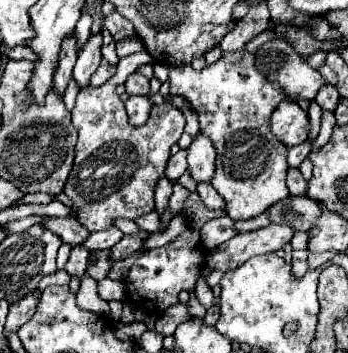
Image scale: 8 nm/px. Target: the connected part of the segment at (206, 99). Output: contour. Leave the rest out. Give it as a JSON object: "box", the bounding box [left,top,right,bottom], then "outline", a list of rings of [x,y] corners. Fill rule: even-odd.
{"box":[169,50,289,220],"outline":[[[247,50],[223,52],[223,56],[215,64],[205,66],[199,72],[195,72],[189,64],[173,66],[169,68],[169,82],[171,82],[171,94],[179,94],[189,100],[189,104],[199,116],[201,132],[217,148],[217,170],[211,184],[225,198],[227,216],[231,216],[233,220],[247,220],[263,214],[271,204],[289,196],[289,190],[285,186],[285,178],[289,170],[287,148],[275,136],[271,136],[271,128],[269,128],[271,112],[285,98],[285,94],[277,84],[267,82],[259,72],[255,72],[253,54],[249,54]]]}

